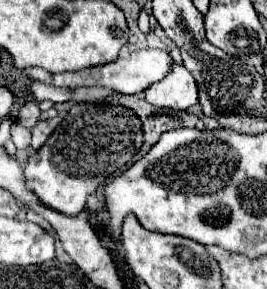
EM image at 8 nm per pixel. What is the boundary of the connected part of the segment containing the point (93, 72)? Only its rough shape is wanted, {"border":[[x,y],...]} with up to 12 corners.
{"border":[[133,51],[83,73],[31,77],[59,87],[141,93],[171,65],[167,51]]}

